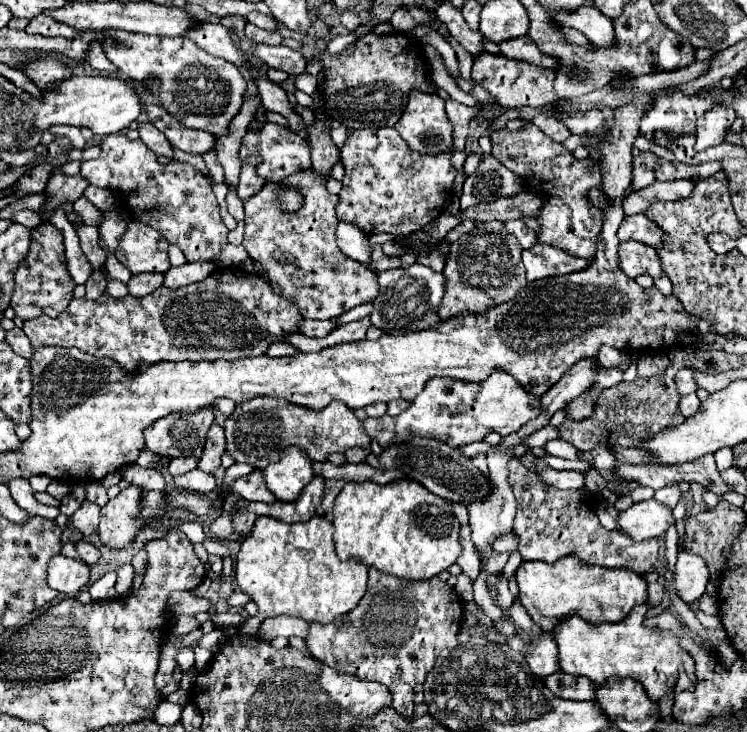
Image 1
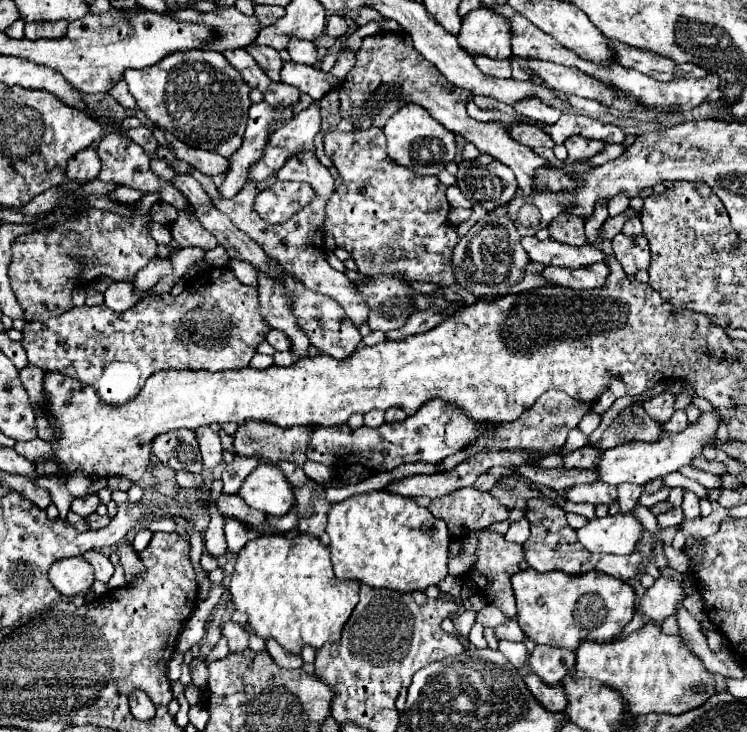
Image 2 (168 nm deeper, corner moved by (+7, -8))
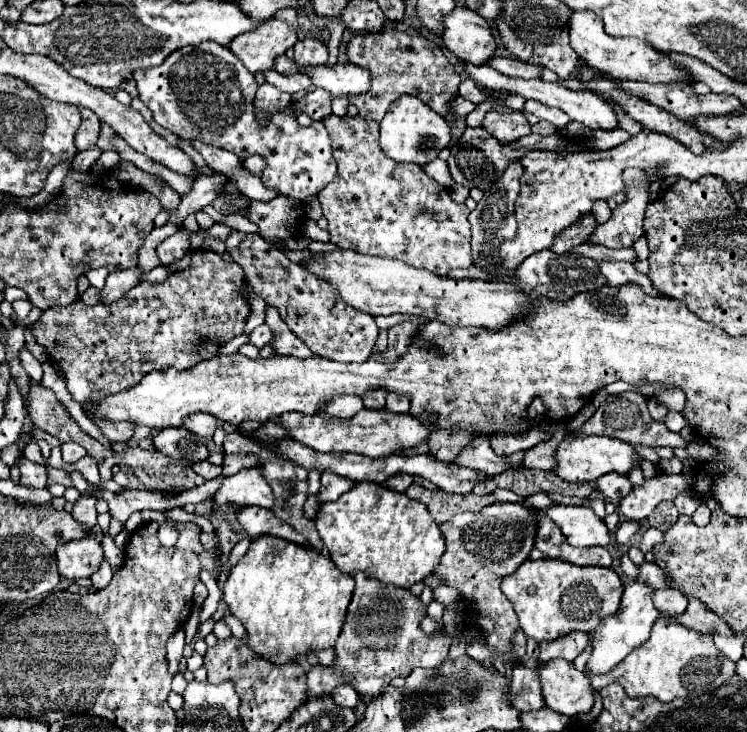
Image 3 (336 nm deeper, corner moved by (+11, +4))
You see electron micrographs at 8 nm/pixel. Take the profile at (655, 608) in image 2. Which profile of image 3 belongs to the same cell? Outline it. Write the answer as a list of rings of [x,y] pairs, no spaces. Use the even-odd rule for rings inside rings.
[[[630,582],[624,586],[622,602],[616,614],[604,618],[604,624],[594,630],[592,636],[592,654],[586,662],[586,674],[608,674],[620,660],[624,660],[634,648],[644,644],[650,638],[650,630],[660,616],[652,604],[652,588],[648,584]]]

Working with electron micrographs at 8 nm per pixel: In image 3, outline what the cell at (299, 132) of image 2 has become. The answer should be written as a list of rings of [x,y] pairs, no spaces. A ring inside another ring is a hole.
[[[314,88],[304,98],[294,102],[294,108],[296,108],[296,114],[300,110],[304,110],[304,112],[308,112],[308,116],[312,120],[324,120],[324,116],[332,114],[330,104],[332,104],[332,94],[320,90],[320,88]]]

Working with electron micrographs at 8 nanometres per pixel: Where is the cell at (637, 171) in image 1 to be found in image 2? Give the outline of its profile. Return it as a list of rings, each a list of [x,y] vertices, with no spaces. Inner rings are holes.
[[[620,192],[620,196],[614,196],[614,198],[610,200],[610,204],[608,204],[610,216],[616,216],[618,212],[624,212],[624,210],[628,208],[628,204],[630,204],[628,196],[624,196],[624,192]]]

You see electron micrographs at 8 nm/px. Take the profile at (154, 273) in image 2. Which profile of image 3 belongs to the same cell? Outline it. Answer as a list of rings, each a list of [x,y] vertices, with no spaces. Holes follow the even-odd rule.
[[[184,230],[176,232],[168,240],[164,240],[156,252],[158,252],[158,258],[162,260],[162,266],[168,266],[174,260],[180,260],[184,254],[190,252],[190,234]]]

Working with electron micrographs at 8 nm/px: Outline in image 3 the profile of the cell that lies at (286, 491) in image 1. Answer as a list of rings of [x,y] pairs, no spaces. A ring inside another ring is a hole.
[[[244,468],[234,476],[226,476],[212,496],[218,506],[264,506],[272,508],[272,488],[262,478],[260,470]]]

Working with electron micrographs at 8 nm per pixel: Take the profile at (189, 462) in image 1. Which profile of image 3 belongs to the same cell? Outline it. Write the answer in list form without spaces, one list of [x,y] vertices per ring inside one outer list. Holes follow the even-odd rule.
[[[202,460],[202,462],[196,462],[196,464],[192,466],[192,470],[194,470],[196,474],[200,474],[202,478],[206,478],[206,480],[212,480],[212,478],[218,478],[218,476],[222,474],[222,466],[214,466],[214,464],[210,464],[208,460]]]

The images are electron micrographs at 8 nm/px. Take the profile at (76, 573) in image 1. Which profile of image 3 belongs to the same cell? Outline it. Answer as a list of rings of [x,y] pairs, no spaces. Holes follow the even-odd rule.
[[[84,536],[80,540],[70,540],[62,544],[56,556],[58,556],[58,572],[70,580],[90,578],[104,560],[102,546],[94,536]]]

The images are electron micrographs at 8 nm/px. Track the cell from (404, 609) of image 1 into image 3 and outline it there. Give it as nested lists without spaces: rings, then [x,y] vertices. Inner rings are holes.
[[[358,572],[354,580],[356,588],[348,616],[334,646],[338,658],[332,666],[312,666],[306,688],[308,698],[330,694],[338,684],[346,682],[340,672],[348,670],[354,676],[350,684],[356,688],[361,701],[367,704],[374,696],[380,695],[382,688],[388,686],[392,678],[408,676],[416,666],[426,666],[428,660],[430,668],[440,668],[448,658],[452,636],[426,636],[420,630],[420,618],[426,612],[420,598],[412,596],[412,592],[406,588],[394,588],[366,578],[362,572]]]

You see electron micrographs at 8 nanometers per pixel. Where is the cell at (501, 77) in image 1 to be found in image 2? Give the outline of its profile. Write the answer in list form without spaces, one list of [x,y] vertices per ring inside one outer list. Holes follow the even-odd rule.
[[[532,96],[528,100],[518,100],[516,104],[512,104],[512,108],[522,116],[528,116],[532,120],[540,120],[546,124],[554,124],[562,114],[558,108],[552,108],[552,106],[544,104],[542,100],[536,100],[536,96]]]

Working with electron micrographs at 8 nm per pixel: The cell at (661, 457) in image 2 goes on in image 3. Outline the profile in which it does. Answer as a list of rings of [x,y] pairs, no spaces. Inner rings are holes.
[[[566,436],[556,450],[556,468],[552,468],[552,472],[556,472],[556,476],[560,476],[562,480],[568,482],[596,482],[600,476],[608,474],[608,472],[620,472],[620,474],[628,474],[632,468],[632,460],[642,462],[642,458],[636,454],[636,450],[630,444],[624,444],[622,440],[610,438],[610,436]]]

